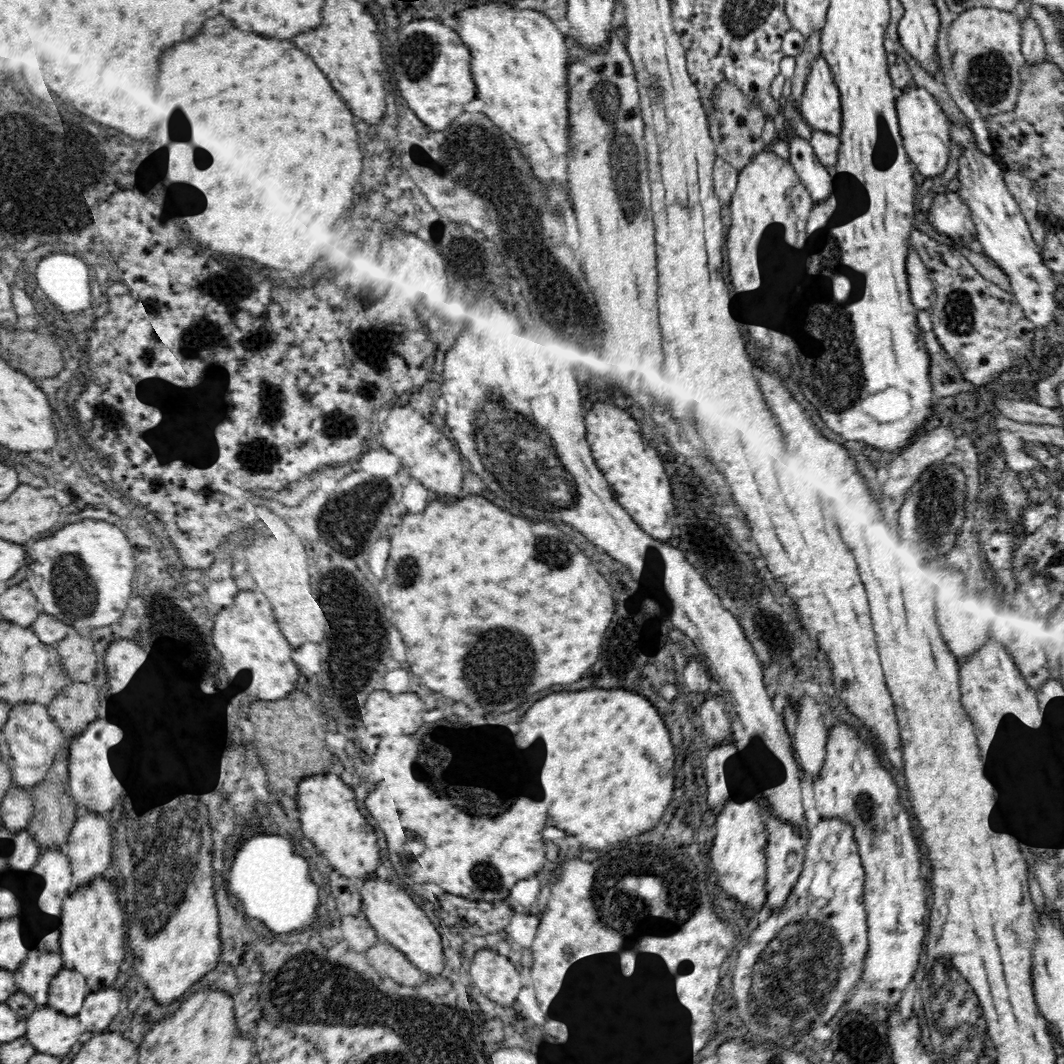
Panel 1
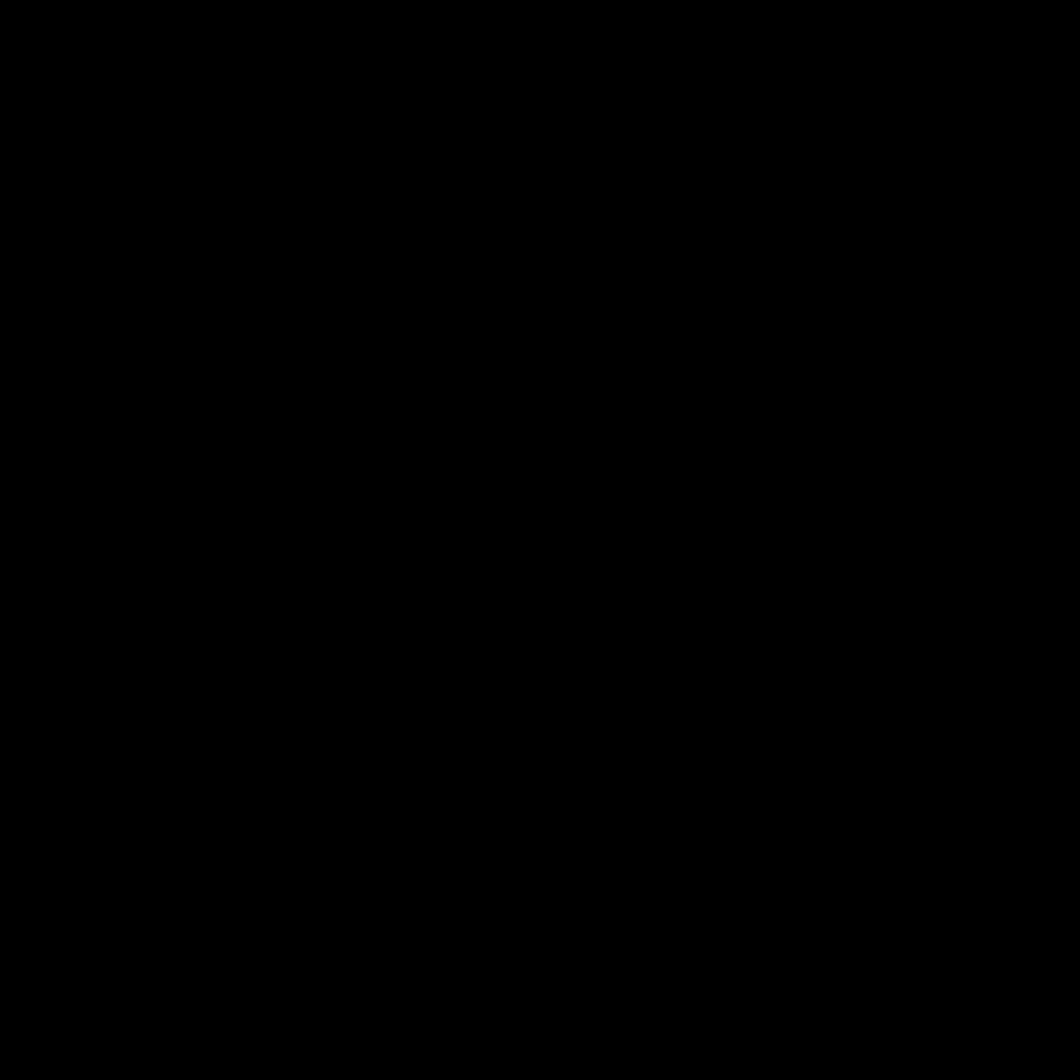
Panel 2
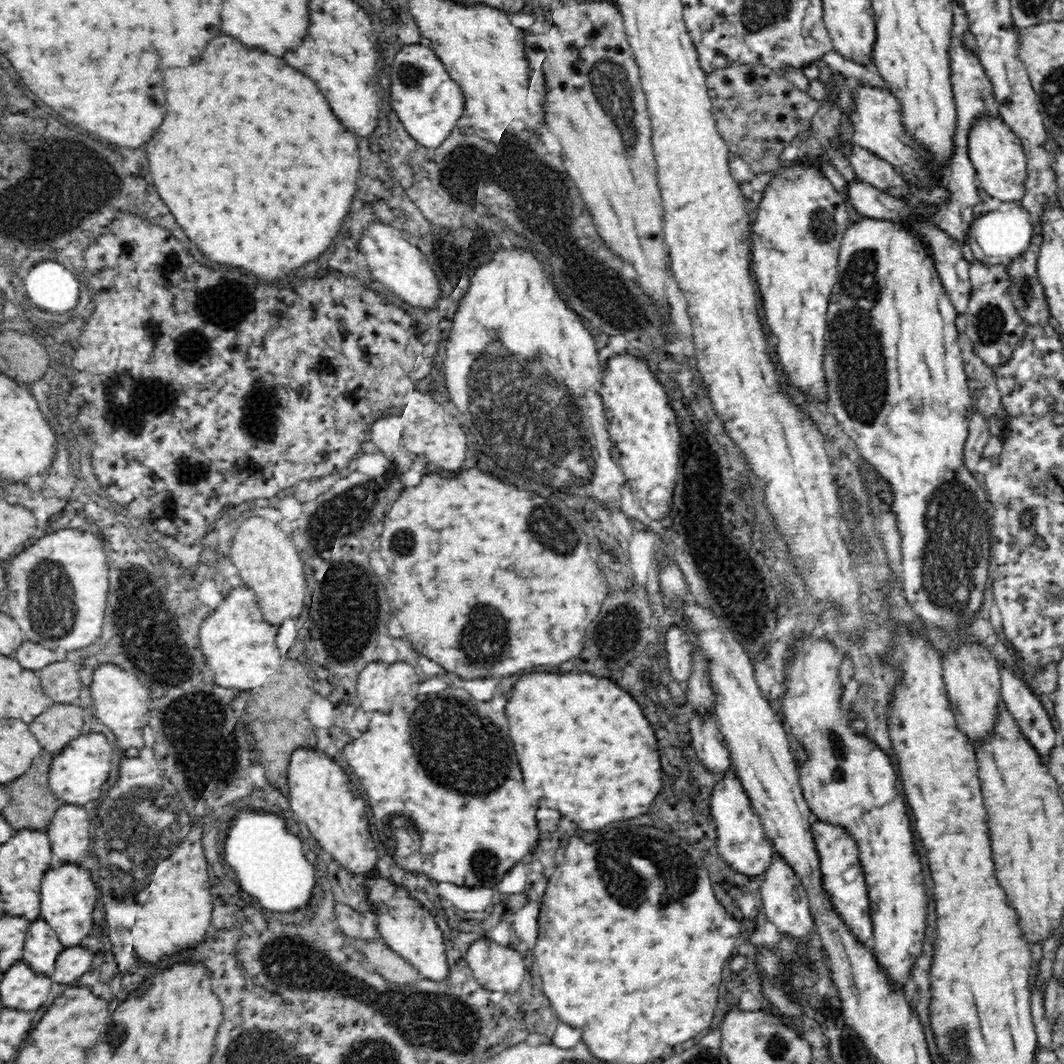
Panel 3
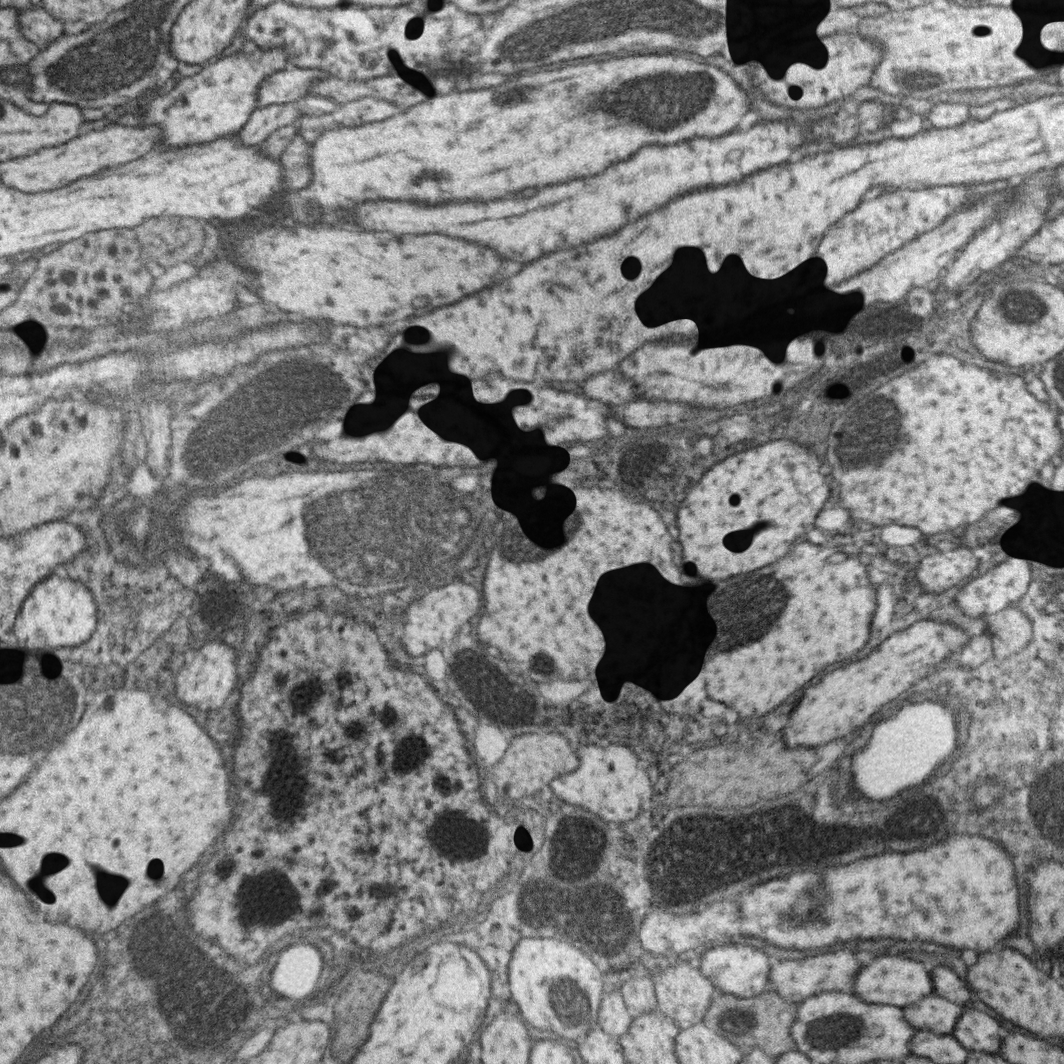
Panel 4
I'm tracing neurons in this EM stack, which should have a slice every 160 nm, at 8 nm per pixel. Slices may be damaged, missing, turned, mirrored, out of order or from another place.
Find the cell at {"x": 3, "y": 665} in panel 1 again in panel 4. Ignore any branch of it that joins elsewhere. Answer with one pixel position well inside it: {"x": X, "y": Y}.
{"x": 650, "y": 1044}

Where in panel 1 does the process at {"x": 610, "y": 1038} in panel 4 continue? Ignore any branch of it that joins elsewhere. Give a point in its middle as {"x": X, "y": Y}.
{"x": 18, "y": 605}

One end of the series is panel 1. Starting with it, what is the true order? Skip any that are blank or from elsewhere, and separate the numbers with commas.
1, 3, 4

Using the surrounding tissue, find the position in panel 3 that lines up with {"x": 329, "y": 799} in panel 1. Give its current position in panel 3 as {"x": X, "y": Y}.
{"x": 311, "y": 760}

